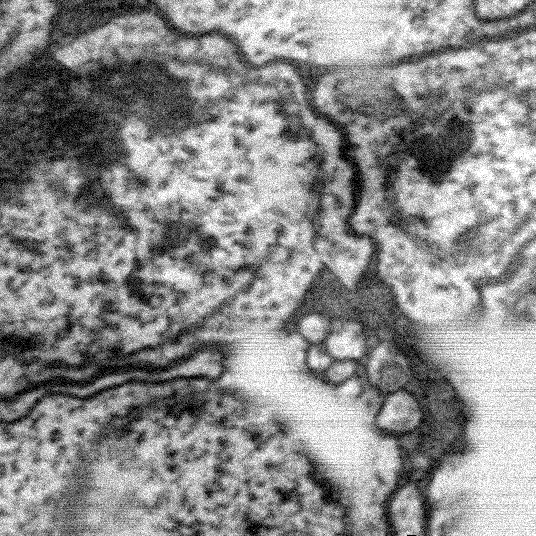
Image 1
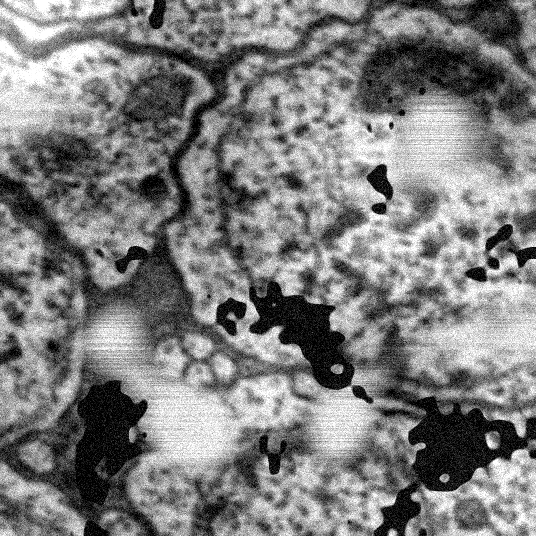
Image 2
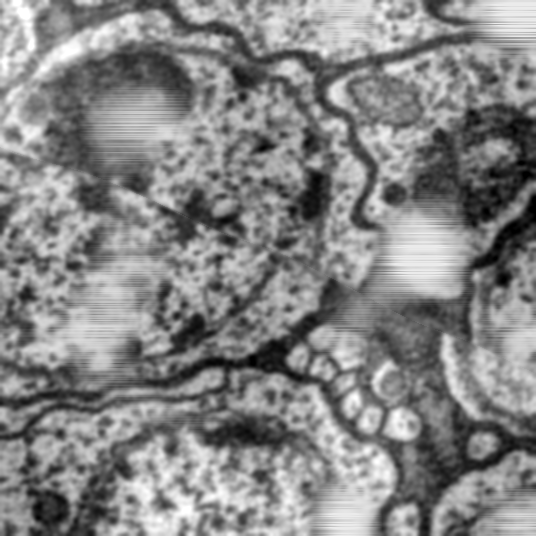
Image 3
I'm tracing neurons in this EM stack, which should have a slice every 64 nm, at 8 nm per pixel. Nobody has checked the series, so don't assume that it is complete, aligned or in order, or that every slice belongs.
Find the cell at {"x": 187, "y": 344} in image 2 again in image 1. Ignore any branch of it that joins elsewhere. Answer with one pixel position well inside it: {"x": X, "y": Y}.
{"x": 313, "y": 327}

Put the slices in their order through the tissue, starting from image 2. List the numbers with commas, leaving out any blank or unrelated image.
2, 3, 1

